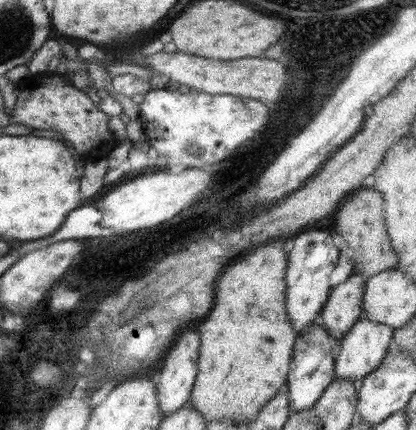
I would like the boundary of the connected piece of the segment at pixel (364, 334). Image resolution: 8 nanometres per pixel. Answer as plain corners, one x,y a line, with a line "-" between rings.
361,317
340,340
340,353
335,358
335,380
344,378
354,383
374,371
392,346
393,329
370,318

